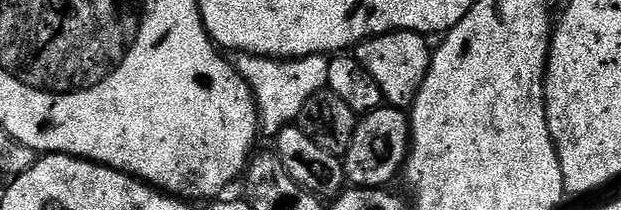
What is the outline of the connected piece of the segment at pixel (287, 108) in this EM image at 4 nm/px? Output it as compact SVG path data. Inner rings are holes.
M240 52L233 61L239 76L249 85L258 105L260 132L268 137L298 120L301 109L309 97L326 88L329 79L330 60L324 55L310 55L297 59L273 59L264 55Z

